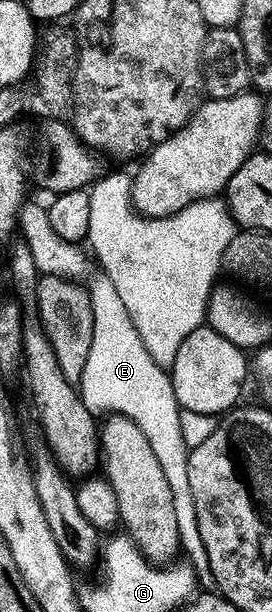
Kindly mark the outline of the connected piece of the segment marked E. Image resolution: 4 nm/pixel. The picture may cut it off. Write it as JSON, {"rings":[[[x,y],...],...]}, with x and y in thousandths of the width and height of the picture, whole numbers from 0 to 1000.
{"rings":[[[360,446],[357,453],[331,453],[316,462],[320,477],[331,484],[331,500],[342,503],[342,557],[331,562],[327,583],[313,603],[283,626],[283,636],[301,647],[301,658],[327,673],[353,680],[401,675],[460,678],[518,699],[533,708],[537,719],[559,727],[577,752],[588,753],[592,768],[607,775],[607,784],[621,789],[625,804],[636,809],[636,833],[647,838],[658,889],[669,904],[695,913],[691,920],[717,936],[721,953],[750,969],[794,969],[801,958],[783,941],[779,928],[768,926],[768,908],[743,887],[735,864],[724,859],[721,824],[710,822],[710,801],[695,794],[695,775],[688,768],[688,743],[695,730],[665,712],[665,668],[651,647],[640,645],[640,629],[629,624],[625,609],[603,600],[581,598],[548,582],[533,562],[518,562],[515,544],[485,526],[485,518],[463,508],[415,458],[382,446]]]}

